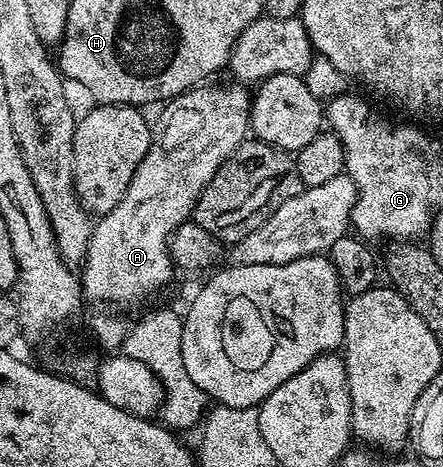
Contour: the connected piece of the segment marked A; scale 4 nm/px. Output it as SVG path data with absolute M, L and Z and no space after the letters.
M231 82L228 88L196 86L189 91L166 101L158 109L159 117L151 124L149 150L137 166L121 202L105 215L94 221L91 234L87 237L85 251L81 257L81 269L77 279L84 297L99 304L131 304L143 300L163 288L171 280L173 261L171 258L171 236L182 224L192 219L195 201L203 193L203 187L225 162L227 156L249 136L251 122L252 93L242 83Z

